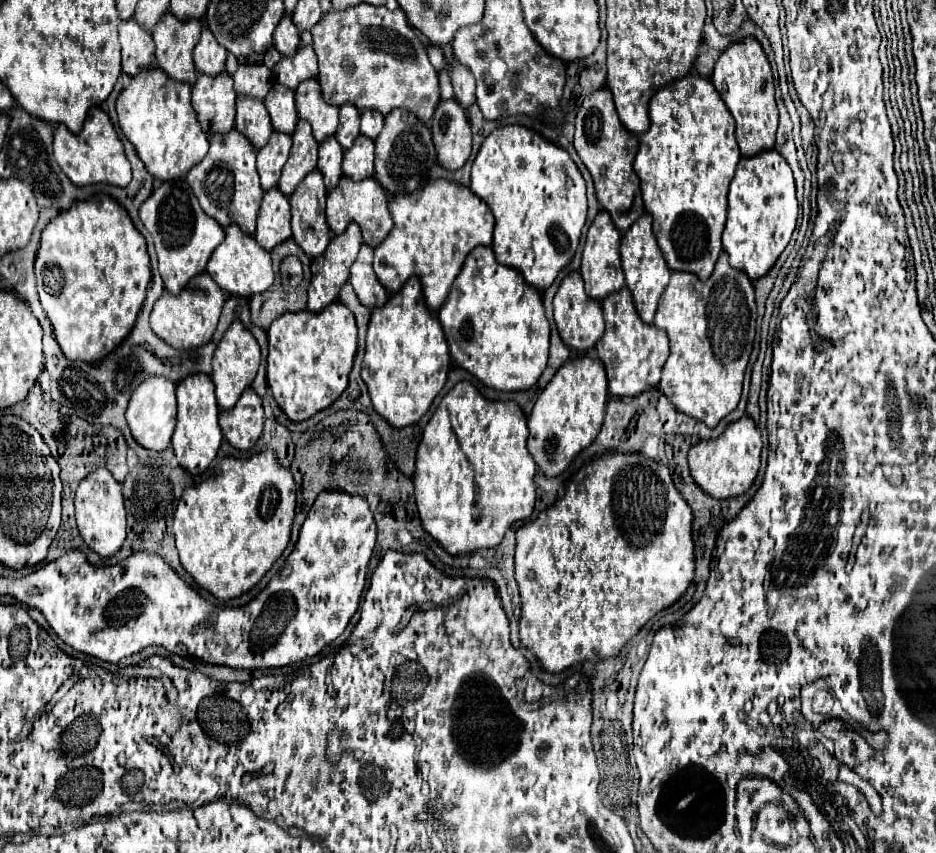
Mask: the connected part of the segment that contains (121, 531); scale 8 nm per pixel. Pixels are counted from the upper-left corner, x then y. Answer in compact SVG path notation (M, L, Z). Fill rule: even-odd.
M99 467L93 473L89 473L75 493L75 517L77 527L83 537L83 541L101 557L115 555L123 541L125 541L125 505L123 505L123 493L121 483L109 473L109 469Z

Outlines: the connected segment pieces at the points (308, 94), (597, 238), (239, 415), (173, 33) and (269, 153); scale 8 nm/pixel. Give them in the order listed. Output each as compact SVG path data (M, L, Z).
M307 79L295 89L295 105L299 117L311 123L313 135L319 143L329 135L335 135L339 125L339 109L321 97L317 79Z
M599 211L595 221L591 223L587 231L587 241L583 247L583 257L581 257L581 277L585 281L585 291L593 299L605 299L609 293L615 293L625 285L625 275L621 269L621 259L619 259L619 241L621 233L613 225L611 217L607 211Z
M249 387L233 409L221 411L219 425L225 439L241 451L251 449L263 431L263 407L259 395Z
M167 11L153 27L153 39L157 45L157 65L169 73L169 77L193 83L197 79L193 65L193 49L201 37L201 19L179 19Z
M273 131L269 137L269 143L263 149L259 149L257 169L265 191L277 187L281 169L289 157L289 151L291 151L291 135L279 133L279 131Z

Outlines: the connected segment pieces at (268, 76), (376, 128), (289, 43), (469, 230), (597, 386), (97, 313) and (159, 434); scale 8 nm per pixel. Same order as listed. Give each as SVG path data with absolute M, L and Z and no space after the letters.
M241 63L233 75L233 81L239 95L265 99L265 95L273 87L273 71L263 63Z
M365 109L361 113L361 133L375 139L383 129L383 115L377 109Z
M283 15L283 19L279 21L273 35L273 45L281 55L293 55L299 47L299 31L293 25L291 15Z
M433 179L427 181L423 187L417 189L417 193L399 193L397 197L393 197L389 201L389 211L393 215L393 229L391 233L385 237L385 241L381 245L375 247L375 273L379 283L395 293L409 277L419 277L425 289L425 301L429 305L429 309L439 309L455 281L455 277L459 275L459 269L465 261L465 257L471 253L471 249L479 247L479 245L491 245L493 239L493 229L495 229L495 217L493 213L489 213L489 207L485 205L485 201L481 197L477 197L469 187L459 185L455 181L447 181L447 179Z
M583 355L569 359L543 389L527 423L529 453L533 455L541 473L547 477L561 475L573 457L597 437L609 399L607 383L605 365L599 359Z
M93 195L91 199L79 201L67 211L61 211L43 229L41 247L35 261L35 275L41 305L51 319L55 339L63 353L71 359L101 361L131 333L151 283L145 237L135 229L129 213L117 199L109 195Z
M161 375L147 377L133 391L129 407L127 407L127 423L129 423L133 439L145 449L153 449L153 451L163 451L171 443L171 435L175 429L175 415L177 415L175 383Z

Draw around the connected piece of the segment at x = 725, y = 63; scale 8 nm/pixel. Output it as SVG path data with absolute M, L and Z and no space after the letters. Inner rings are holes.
M745 37L739 43L731 43L715 63L715 71L711 75L711 83L717 93L729 107L735 123L737 123L737 143L743 157L753 157L761 151L775 147L775 131L777 131L777 105L775 105L775 87L773 73L763 53L761 43L755 37Z

